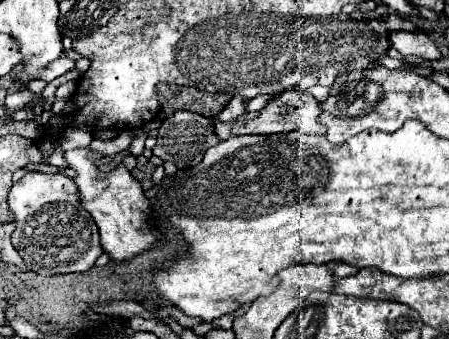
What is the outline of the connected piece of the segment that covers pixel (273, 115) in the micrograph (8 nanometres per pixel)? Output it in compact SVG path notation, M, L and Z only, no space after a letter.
M293 89L269 101L259 113L245 113L237 117L235 121L227 121L227 123L215 121L215 131L221 141L233 135L273 135L273 133L287 133L287 131L297 131L297 129L311 135L325 135L325 125L321 125L319 113L321 113L321 103L315 101L311 93Z

